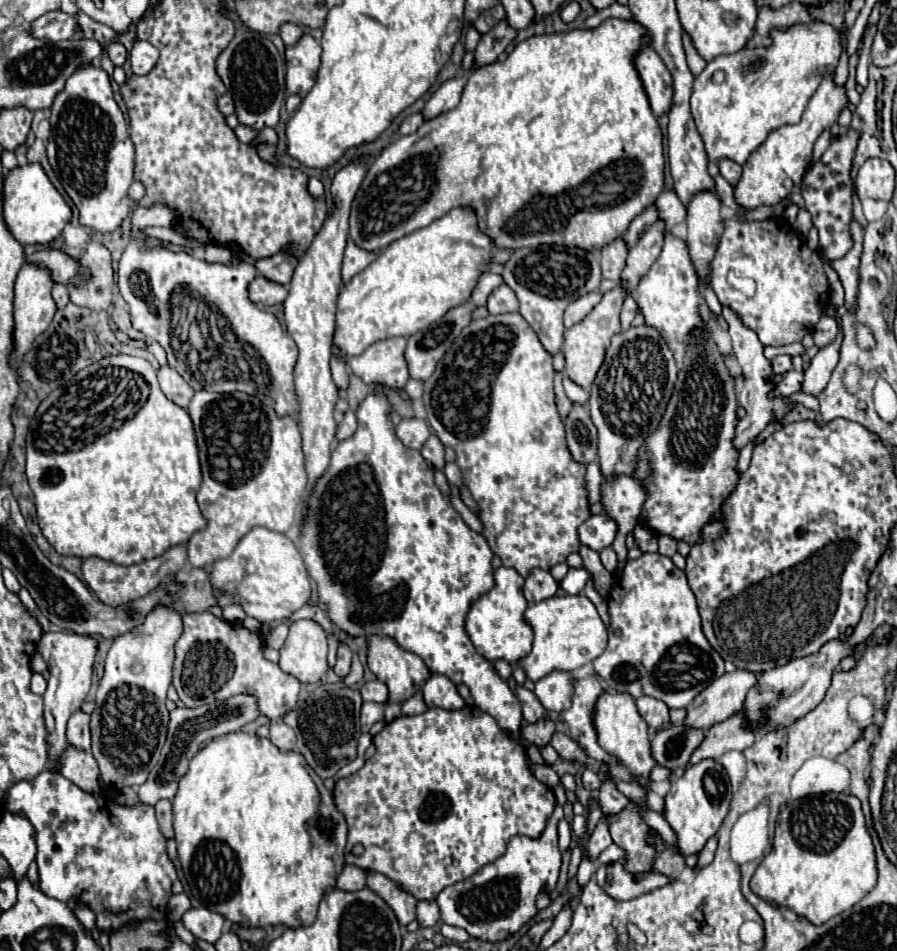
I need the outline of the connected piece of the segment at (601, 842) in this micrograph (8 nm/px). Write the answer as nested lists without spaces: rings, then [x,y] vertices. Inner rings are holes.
[[[602,817],[600,819],[600,823],[596,825],[596,829],[594,829],[594,833],[590,835],[590,839],[588,839],[588,845],[586,845],[586,849],[584,849],[584,857],[586,859],[594,859],[594,857],[598,857],[606,847],[610,847],[612,845],[612,839],[610,839],[610,835],[608,835],[608,823],[606,823],[606,819]]]

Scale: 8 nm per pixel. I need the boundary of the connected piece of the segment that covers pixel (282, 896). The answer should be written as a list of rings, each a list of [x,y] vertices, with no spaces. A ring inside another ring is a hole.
[[[234,731],[234,733],[226,733],[222,737],[212,739],[210,743],[206,743],[192,759],[190,759],[190,767],[186,771],[186,775],[182,777],[182,781],[178,783],[178,793],[172,801],[172,813],[174,813],[174,831],[176,831],[176,845],[178,845],[178,857],[182,863],[182,871],[186,875],[186,881],[190,885],[192,895],[210,911],[222,913],[226,919],[230,919],[232,923],[244,925],[244,927],[262,927],[266,929],[268,925],[286,925],[286,927],[294,927],[294,925],[312,925],[314,917],[318,913],[318,903],[324,897],[324,893],[328,889],[332,889],[336,885],[336,879],[344,867],[344,849],[314,849],[312,847],[312,835],[308,829],[308,843],[302,843],[302,833],[306,833],[306,825],[308,821],[316,815],[320,805],[320,793],[308,773],[306,759],[298,753],[298,751],[290,751],[290,753],[282,753],[270,739],[266,737],[258,737],[258,735],[250,735],[244,731]],[[286,817],[290,819],[290,825],[296,829],[296,833],[286,833],[286,829],[282,829],[282,825],[278,825],[278,819]]]

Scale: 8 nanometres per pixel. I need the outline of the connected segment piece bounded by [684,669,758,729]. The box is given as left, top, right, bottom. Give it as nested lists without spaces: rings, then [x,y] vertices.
[[[746,669],[724,673],[692,701],[684,723],[698,729],[710,729],[714,723],[726,721],[744,707],[746,693],[756,685],[756,681],[756,673]]]

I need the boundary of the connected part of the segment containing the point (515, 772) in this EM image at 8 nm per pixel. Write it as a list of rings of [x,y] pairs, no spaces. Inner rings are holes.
[[[432,707],[432,709],[428,709],[426,713],[422,713],[422,715],[412,715],[412,717],[406,717],[406,715],[402,715],[402,717],[398,717],[398,719],[394,719],[392,723],[388,723],[376,737],[374,737],[374,747],[376,747],[376,753],[374,753],[374,757],[370,757],[368,761],[366,761],[366,765],[358,771],[358,773],[354,773],[354,775],[350,775],[350,777],[346,777],[346,779],[342,779],[342,781],[338,781],[338,785],[334,787],[334,803],[336,803],[336,809],[346,817],[346,823],[348,823],[348,843],[346,843],[346,863],[350,863],[350,865],[356,865],[356,867],[360,867],[360,869],[366,869],[366,871],[378,871],[378,873],[382,873],[382,875],[386,875],[386,877],[390,877],[392,881],[396,881],[396,883],[400,883],[408,893],[412,893],[416,899],[436,899],[436,895],[444,889],[444,887],[448,887],[448,885],[454,885],[454,883],[458,883],[458,881],[462,881],[462,879],[468,879],[470,875],[474,875],[478,869],[482,869],[484,865],[488,865],[488,863],[494,863],[498,857],[502,857],[502,853],[506,853],[506,843],[512,839],[512,837],[516,837],[516,835],[528,835],[528,837],[532,837],[532,839],[538,839],[540,835],[542,835],[542,831],[544,831],[544,827],[546,827],[546,821],[548,821],[548,817],[550,817],[550,813],[552,813],[552,809],[554,809],[554,805],[556,805],[556,799],[554,799],[554,791],[550,789],[550,787],[546,787],[544,783],[540,783],[534,775],[532,775],[532,771],[530,771],[530,767],[528,767],[528,761],[526,761],[526,751],[524,751],[524,747],[518,743],[518,741],[514,741],[514,739],[510,739],[500,727],[498,727],[498,723],[494,721],[494,717],[490,717],[488,713],[482,713],[478,707],[464,707],[464,709],[458,709],[458,711],[446,711],[446,709],[436,709],[436,707]],[[356,843],[362,843],[364,845],[364,853],[362,855],[354,855],[352,853],[352,847],[356,845]]]

